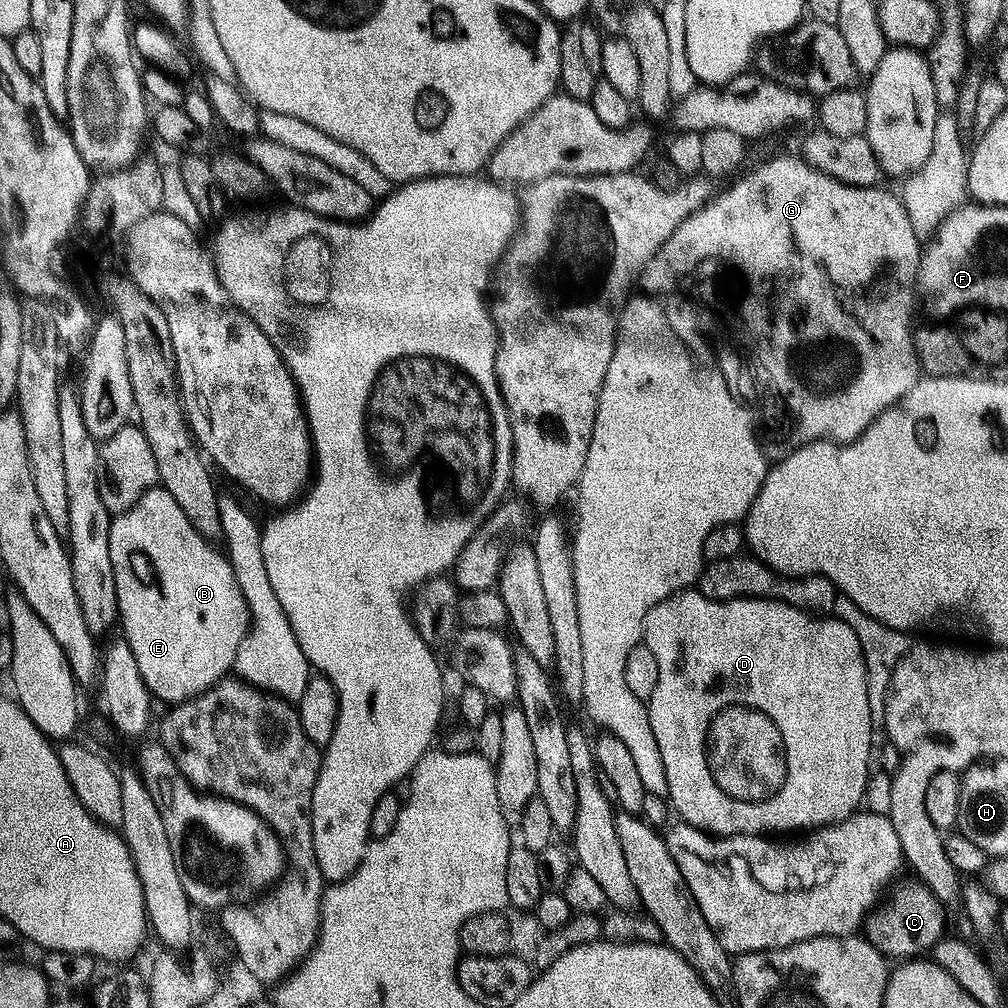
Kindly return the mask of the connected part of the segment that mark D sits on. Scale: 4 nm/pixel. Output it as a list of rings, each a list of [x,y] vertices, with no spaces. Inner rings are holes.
[[[684,590],[679,594],[673,595],[671,598],[651,607],[648,609],[646,615],[644,615],[644,634],[642,637],[642,643],[650,650],[650,654],[654,654],[654,658],[658,658],[658,686],[654,686],[653,696],[646,702],[648,710],[648,721],[652,727],[652,733],[656,739],[656,745],[660,751],[660,757],[664,763],[664,769],[666,770],[666,778],[668,779],[668,795],[667,799],[672,800],[672,804],[676,807],[676,812],[681,821],[686,824],[693,824],[696,828],[702,828],[709,834],[715,834],[718,836],[743,836],[745,834],[776,834],[779,828],[808,828],[804,830],[816,830],[821,826],[827,826],[830,824],[839,824],[842,820],[847,820],[849,816],[853,815],[861,807],[864,798],[864,787],[868,784],[868,777],[870,775],[870,767],[868,768],[868,759],[872,756],[872,708],[868,705],[868,688],[864,685],[864,676],[860,673],[860,664],[856,659],[862,656],[862,649],[858,638],[854,634],[854,630],[850,630],[848,624],[844,624],[835,618],[817,618],[815,615],[809,614],[799,608],[792,607],[791,604],[785,604],[783,600],[779,598],[709,598],[704,595],[700,590]],[[819,652],[824,652],[824,656],[828,660],[816,660],[816,655]],[[736,714],[736,720],[734,720],[734,736],[738,736],[738,740],[724,740],[722,742],[722,748],[726,752],[726,756],[730,756],[726,760],[726,768],[722,772],[722,776],[736,776],[736,796],[732,796],[730,792],[726,792],[724,788],[720,786],[714,786],[714,782],[710,780],[708,776],[708,770],[704,766],[704,758],[702,758],[702,734],[704,734],[704,728],[706,726],[720,726],[720,716],[734,716]]]

